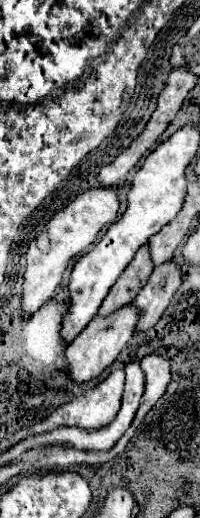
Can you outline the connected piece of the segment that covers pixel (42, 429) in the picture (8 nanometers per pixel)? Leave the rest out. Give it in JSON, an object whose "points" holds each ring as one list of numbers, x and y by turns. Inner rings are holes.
{"points":[[116,369,100,385,86,391,82,397,74,399,68,405,54,409,44,421,38,423,38,435,46,433,46,431,54,431,56,427,80,427,80,429,86,429,86,431,98,431,102,427,108,427,120,411,122,393,124,393,124,369]]}

